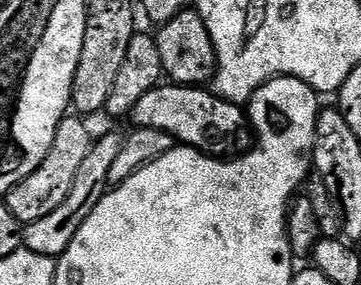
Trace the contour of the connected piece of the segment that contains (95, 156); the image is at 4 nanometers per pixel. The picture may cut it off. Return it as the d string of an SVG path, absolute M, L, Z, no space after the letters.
M108 133L105 137L97 136L93 140L86 159L82 159L78 179L74 179L74 187L70 191L70 195L66 195L66 200L55 211L50 211L50 215L23 226L23 248L34 251L34 255L46 255L57 259L63 255L66 247L70 247L70 242L74 240L74 235L78 235L78 227L82 227L82 223L86 223L92 206L96 204L102 190L108 185L110 166L114 163L114 158L118 155L123 142L124 137L116 133Z

